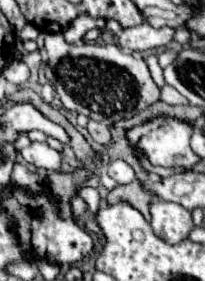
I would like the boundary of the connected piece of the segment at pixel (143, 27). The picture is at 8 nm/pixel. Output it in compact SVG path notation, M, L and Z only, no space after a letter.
M148 22L134 26L134 28L126 28L120 36L118 36L118 44L124 50L132 50L132 52L144 52L144 50L156 50L162 46L168 46L174 38L176 28L164 26L164 28L152 28Z

